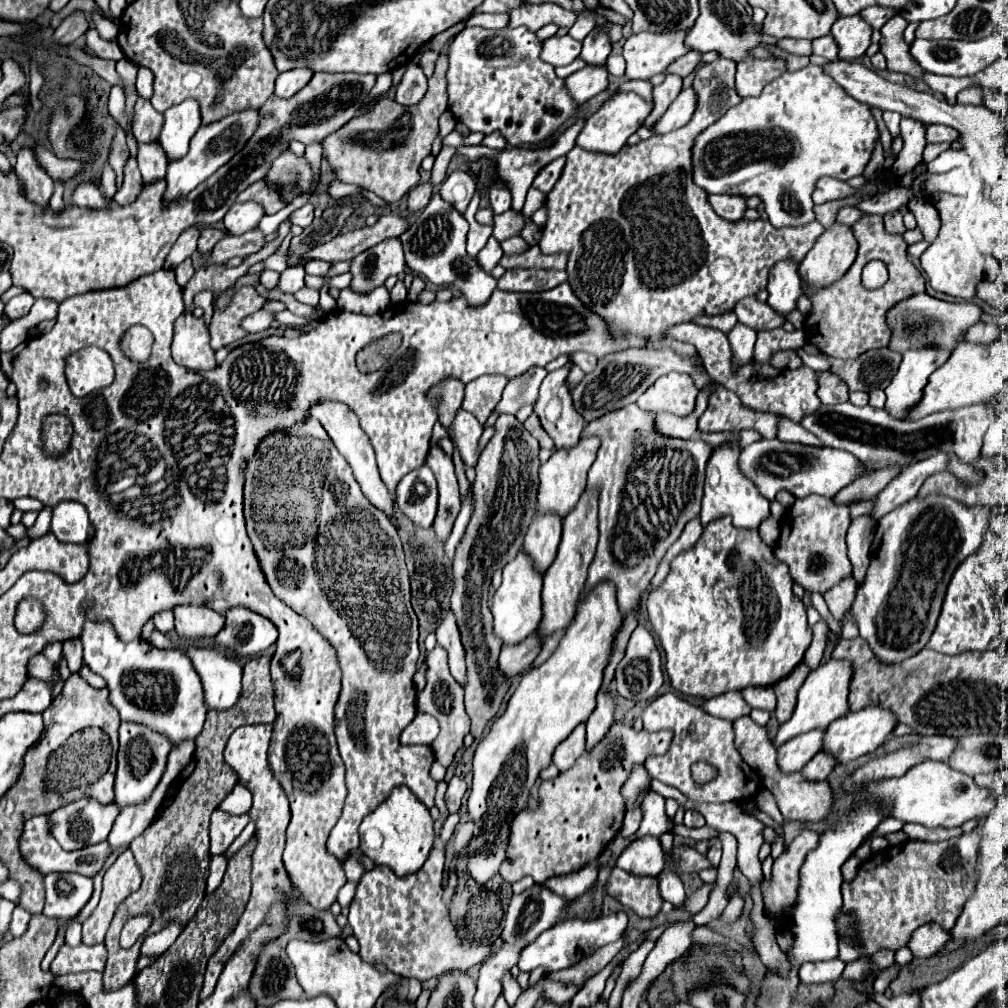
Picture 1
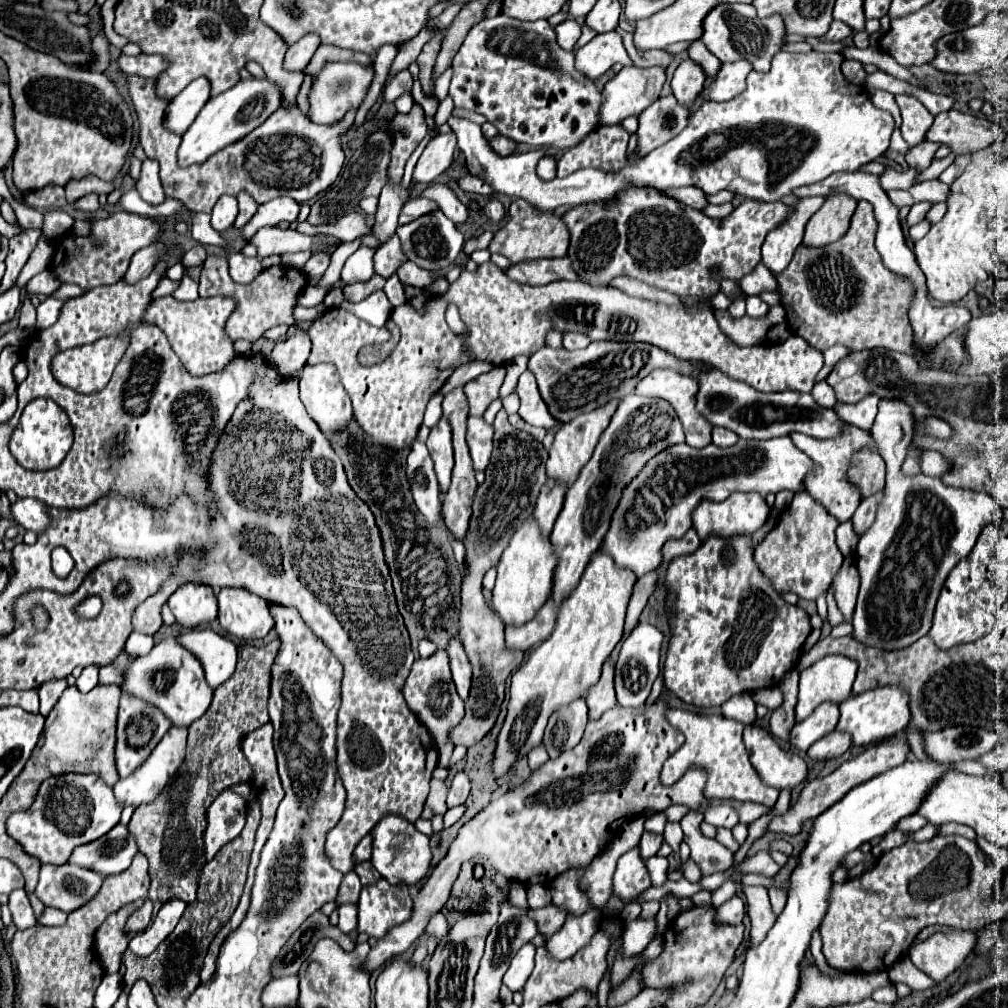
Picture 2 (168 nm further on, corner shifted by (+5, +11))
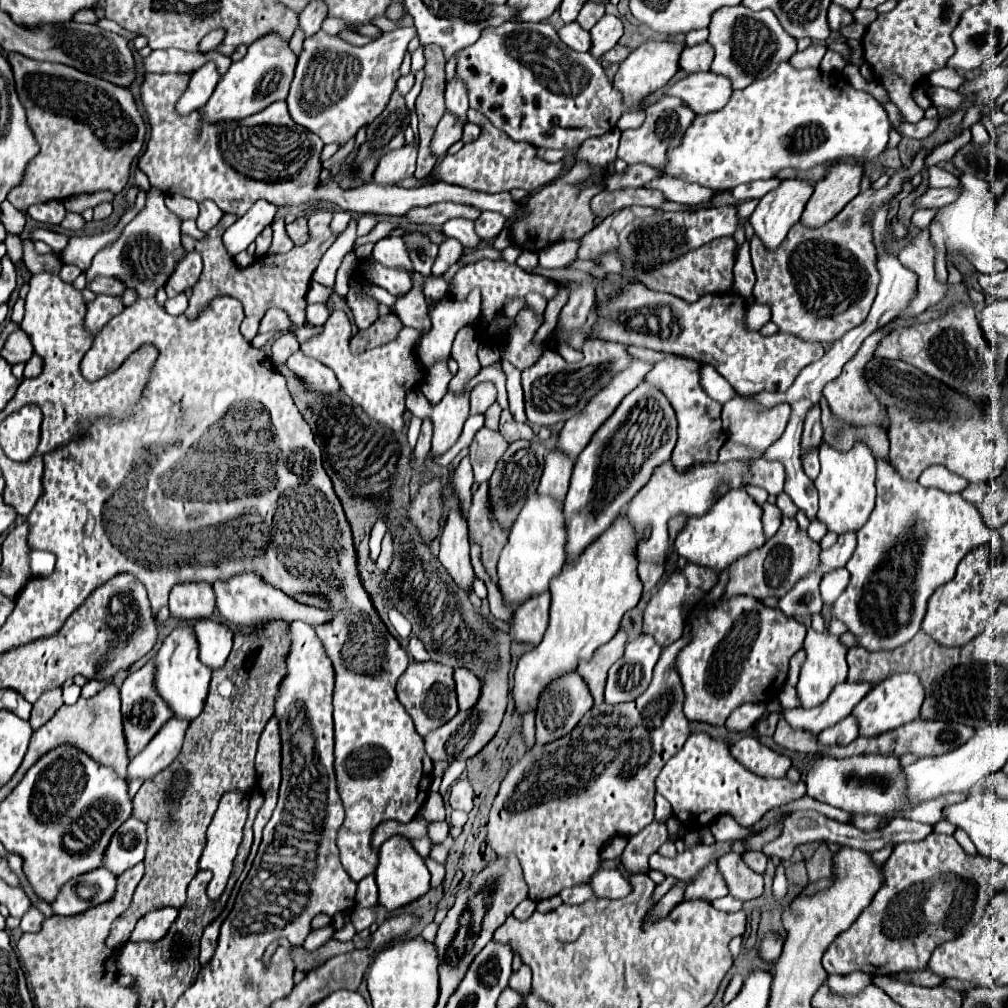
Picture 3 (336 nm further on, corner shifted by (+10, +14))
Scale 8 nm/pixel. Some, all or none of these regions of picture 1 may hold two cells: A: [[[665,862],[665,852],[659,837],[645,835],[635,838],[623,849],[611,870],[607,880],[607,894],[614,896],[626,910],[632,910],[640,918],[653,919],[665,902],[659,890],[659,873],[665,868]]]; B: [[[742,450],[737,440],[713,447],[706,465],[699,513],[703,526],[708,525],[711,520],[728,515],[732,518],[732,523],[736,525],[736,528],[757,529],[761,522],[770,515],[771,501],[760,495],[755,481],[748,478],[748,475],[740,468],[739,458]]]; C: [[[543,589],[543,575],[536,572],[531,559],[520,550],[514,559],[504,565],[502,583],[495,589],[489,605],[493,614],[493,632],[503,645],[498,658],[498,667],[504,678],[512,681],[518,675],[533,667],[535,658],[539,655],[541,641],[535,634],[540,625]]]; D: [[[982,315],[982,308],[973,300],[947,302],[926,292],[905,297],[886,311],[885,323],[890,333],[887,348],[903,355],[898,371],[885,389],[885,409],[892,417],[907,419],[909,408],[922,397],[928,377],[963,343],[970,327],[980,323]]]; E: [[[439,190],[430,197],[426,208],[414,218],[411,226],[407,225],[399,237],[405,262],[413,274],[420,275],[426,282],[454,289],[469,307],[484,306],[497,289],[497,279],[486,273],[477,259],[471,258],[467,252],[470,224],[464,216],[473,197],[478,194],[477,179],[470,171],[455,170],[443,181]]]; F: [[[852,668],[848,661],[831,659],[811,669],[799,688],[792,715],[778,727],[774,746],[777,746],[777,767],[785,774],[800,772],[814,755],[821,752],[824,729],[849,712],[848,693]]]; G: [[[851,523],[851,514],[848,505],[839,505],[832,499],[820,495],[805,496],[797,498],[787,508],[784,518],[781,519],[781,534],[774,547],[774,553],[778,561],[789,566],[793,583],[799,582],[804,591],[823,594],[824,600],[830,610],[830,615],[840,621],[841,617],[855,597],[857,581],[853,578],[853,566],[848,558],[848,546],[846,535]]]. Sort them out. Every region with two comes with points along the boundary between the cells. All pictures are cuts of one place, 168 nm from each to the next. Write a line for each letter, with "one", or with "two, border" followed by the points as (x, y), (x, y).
A: two, border (615, 867), (618, 866), (621, 869), (639, 875), (658, 875)
B: one
C: two, border (534, 633), (532, 632), (519, 643), (503, 645)
D: two, border (950, 353), (947, 350), (929, 346), (911, 348), (902, 354)
E: two, border (438, 193), (450, 202), (463, 213)
F: two, border (823, 729), (814, 728), (800, 733), (788, 738), (777, 747)
G: two, border (852, 576), (845, 577), (830, 587), (823, 595)

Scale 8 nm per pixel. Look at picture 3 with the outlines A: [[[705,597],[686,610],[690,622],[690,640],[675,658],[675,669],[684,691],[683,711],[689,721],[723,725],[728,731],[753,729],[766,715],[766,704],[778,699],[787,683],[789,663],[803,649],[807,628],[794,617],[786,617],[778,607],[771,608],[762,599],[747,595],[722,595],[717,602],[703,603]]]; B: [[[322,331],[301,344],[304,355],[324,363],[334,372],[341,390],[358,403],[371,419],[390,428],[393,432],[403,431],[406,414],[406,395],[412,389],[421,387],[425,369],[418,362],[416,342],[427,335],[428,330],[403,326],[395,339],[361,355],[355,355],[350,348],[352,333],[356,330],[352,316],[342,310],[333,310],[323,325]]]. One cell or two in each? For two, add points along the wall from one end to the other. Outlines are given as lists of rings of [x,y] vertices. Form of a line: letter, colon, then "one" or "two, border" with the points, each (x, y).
A: two, border (765, 704), (762, 701), (744, 702), (727, 716), (725, 723)
B: one

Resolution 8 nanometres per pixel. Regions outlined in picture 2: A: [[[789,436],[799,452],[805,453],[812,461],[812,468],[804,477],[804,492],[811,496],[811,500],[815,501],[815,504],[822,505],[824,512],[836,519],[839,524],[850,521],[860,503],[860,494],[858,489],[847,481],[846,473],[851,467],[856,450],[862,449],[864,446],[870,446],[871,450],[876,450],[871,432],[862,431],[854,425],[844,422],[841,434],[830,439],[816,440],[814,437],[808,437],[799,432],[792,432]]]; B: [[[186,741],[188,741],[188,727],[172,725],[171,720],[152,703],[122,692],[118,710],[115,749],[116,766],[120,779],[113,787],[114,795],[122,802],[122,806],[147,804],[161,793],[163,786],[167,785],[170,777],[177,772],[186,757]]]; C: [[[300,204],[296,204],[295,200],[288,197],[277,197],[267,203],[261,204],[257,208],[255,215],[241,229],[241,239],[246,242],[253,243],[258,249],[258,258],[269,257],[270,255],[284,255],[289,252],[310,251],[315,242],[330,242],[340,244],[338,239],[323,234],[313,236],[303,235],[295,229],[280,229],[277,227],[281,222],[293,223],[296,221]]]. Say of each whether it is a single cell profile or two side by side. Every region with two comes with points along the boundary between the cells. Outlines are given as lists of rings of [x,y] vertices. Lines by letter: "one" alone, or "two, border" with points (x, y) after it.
A: one
B: two, border (172, 725), (146, 759), (129, 775), (120, 779)
C: two, border (276, 226), (263, 226), (250, 239), (250, 242)

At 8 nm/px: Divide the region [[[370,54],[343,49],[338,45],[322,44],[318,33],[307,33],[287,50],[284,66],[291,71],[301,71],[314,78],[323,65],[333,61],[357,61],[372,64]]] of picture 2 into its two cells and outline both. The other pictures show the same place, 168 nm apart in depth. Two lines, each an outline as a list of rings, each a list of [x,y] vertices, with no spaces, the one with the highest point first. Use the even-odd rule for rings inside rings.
[[[318,33],[305,34],[287,50],[284,66],[291,71],[305,72],[319,45],[322,43]]]
[[[322,44],[315,50],[315,55],[307,65],[305,73],[314,78],[323,65],[333,61],[357,61],[362,65],[370,66],[372,64],[370,54],[357,52],[352,49],[343,49],[338,45]]]

